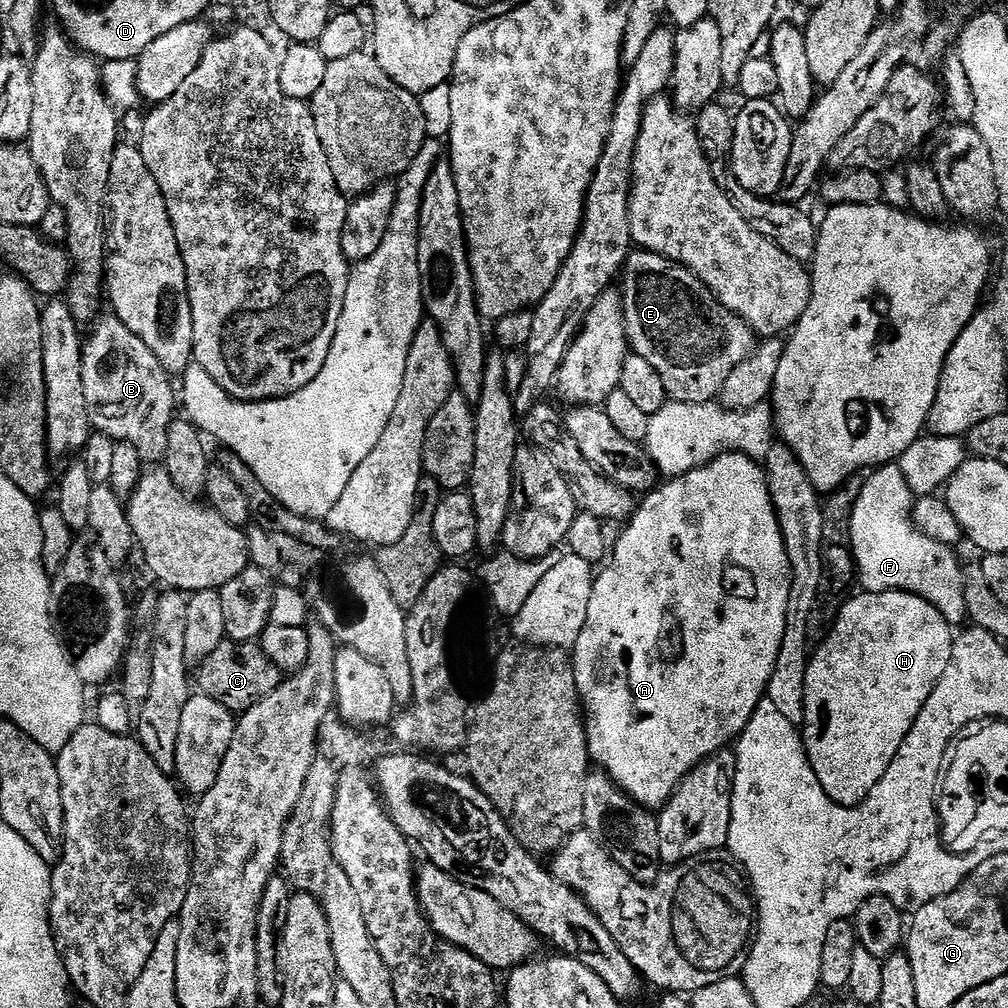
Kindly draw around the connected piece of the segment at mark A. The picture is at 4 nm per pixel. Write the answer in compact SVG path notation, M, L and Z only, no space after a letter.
M723 452L704 468L690 470L684 476L665 479L639 501L604 566L593 579L586 626L582 626L582 634L578 634L576 647L570 652L574 678L580 691L580 703L586 717L588 755L597 769L607 772L609 778L639 804L649 810L660 810L693 768L698 767L709 756L727 749L743 734L758 702L765 699L770 674L774 674L774 662L778 662L778 650L786 634L792 567L770 498L768 476L763 467L742 453Z

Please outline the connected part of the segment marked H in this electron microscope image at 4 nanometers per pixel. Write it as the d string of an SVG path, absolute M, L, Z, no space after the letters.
M864 592L859 595L839 605L834 616L832 633L811 653L806 670L805 720L802 725L804 754L808 757L818 782L822 782L822 790L826 790L826 794L835 804L847 808L863 802L870 794L870 790L874 790L874 786L882 782L882 774L890 770L890 762L894 762L898 750L902 750L902 742L906 742L906 734L910 734L918 714L922 714L926 698L934 694L934 686L938 686L942 674L946 674L946 666L950 666L950 654L954 643L953 625L948 624L944 615L934 606L930 606L930 602L909 592Z

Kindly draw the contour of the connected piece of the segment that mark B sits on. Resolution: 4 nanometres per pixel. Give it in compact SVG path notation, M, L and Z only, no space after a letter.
M112 314L106 316L91 325L92 333L89 336L87 333L82 344L82 386L86 390L88 417L95 431L104 432L117 442L133 444L145 462L152 466L159 465L166 454L168 431L178 412L177 389L176 392L172 389L168 381L171 380L170 373L164 369L162 362L158 362L158 358L154 358L154 350L150 350L150 346L146 346L146 342L142 342L142 338L138 338L130 326L126 326L126 322Z

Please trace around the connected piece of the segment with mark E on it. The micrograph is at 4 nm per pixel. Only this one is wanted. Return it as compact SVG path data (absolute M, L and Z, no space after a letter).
M643 250L633 251L629 256L628 261L625 262L622 269L622 281L624 280L624 288L622 287L622 295L624 297L624 321L626 322L626 334L628 335L628 342L633 353L640 355L642 358L650 362L654 366L658 375L662 378L662 383L665 387L667 395L673 401L678 403L700 403L706 404L715 401L720 395L720 391L724 388L726 378L730 378L730 374L742 362L746 362L746 358L750 358L750 354L755 350L758 337L749 324L744 321L741 316L735 316L730 310L726 310L726 306L722 306L720 301L716 299L705 284L701 282L698 277L689 270L683 268L681 264L675 264L666 256L659 256L653 252L646 252Z

